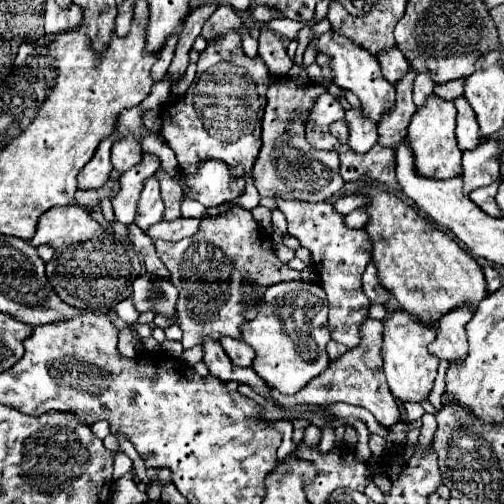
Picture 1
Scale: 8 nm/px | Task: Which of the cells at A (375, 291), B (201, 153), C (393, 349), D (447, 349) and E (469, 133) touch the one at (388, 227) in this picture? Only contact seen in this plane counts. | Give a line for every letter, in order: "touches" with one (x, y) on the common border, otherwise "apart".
A: touches (380, 280)
B: apart
C: touches (417, 319)
D: touches (454, 310)
E: apart

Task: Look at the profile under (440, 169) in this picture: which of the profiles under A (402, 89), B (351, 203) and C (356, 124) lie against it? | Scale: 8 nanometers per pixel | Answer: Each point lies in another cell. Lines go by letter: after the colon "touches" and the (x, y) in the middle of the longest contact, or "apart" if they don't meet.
A: touches (409, 124)
B: apart
C: apart

